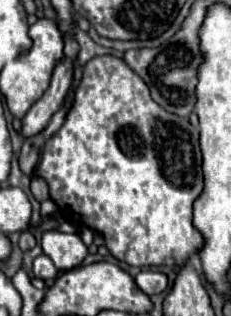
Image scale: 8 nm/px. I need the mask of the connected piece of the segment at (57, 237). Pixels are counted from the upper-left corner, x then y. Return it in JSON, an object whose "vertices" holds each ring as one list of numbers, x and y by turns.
{"vertices":[[49,230,41,240,43,252,53,260,57,270,71,270,81,266,87,256,87,246,77,234,63,234,57,230]]}

